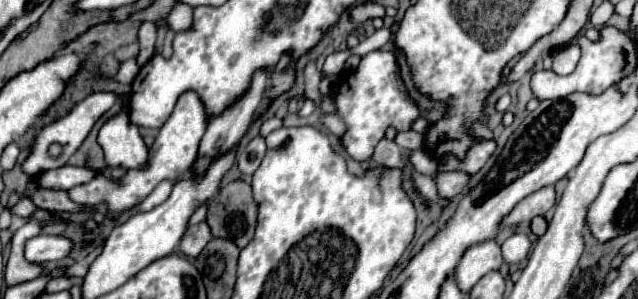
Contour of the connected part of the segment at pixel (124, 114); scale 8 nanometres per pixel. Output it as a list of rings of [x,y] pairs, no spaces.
[[[120,111],[102,125],[98,143],[104,149],[108,167],[136,169],[146,165],[148,147],[144,145],[138,127],[130,121],[128,111]]]

